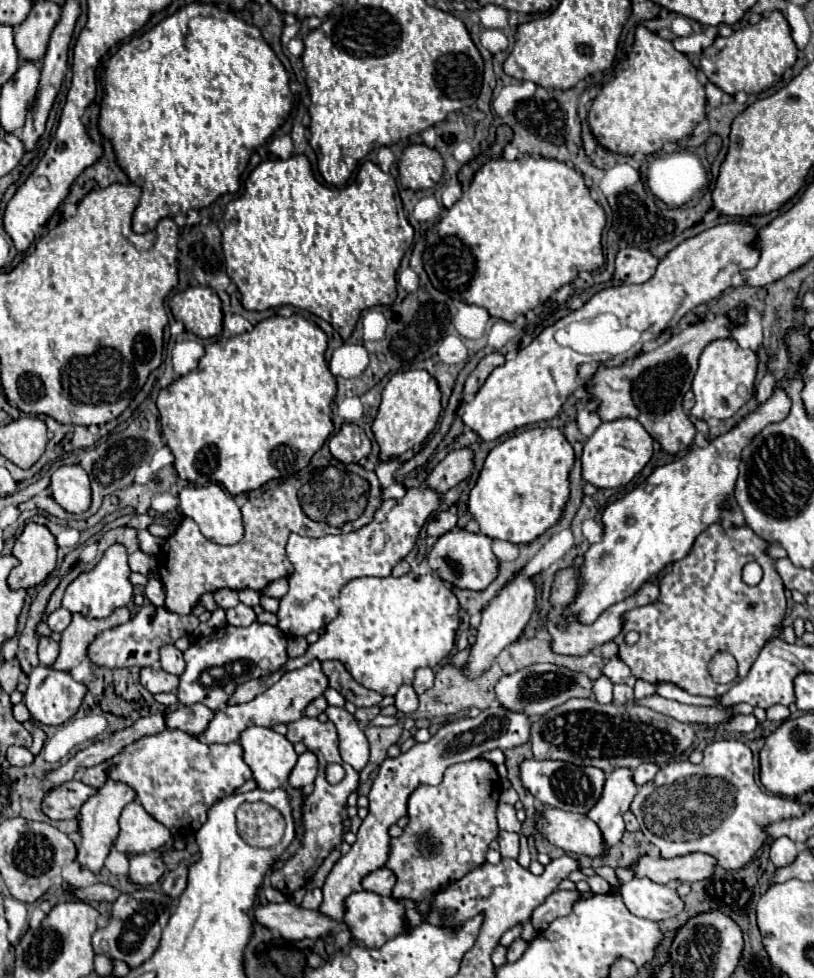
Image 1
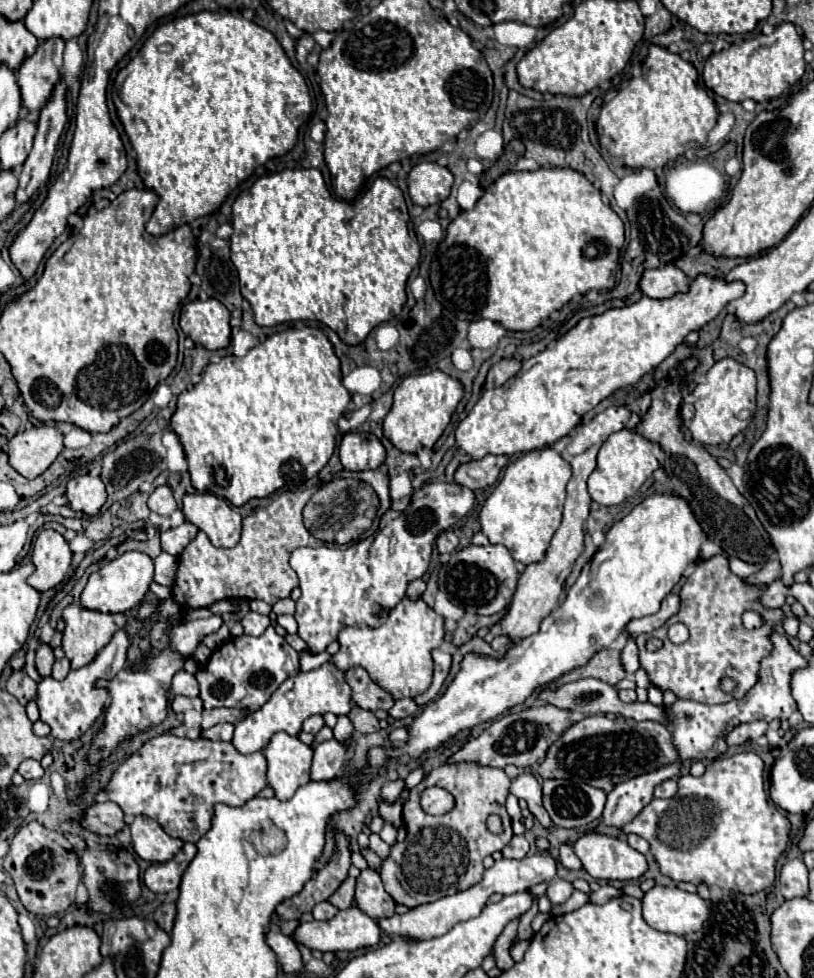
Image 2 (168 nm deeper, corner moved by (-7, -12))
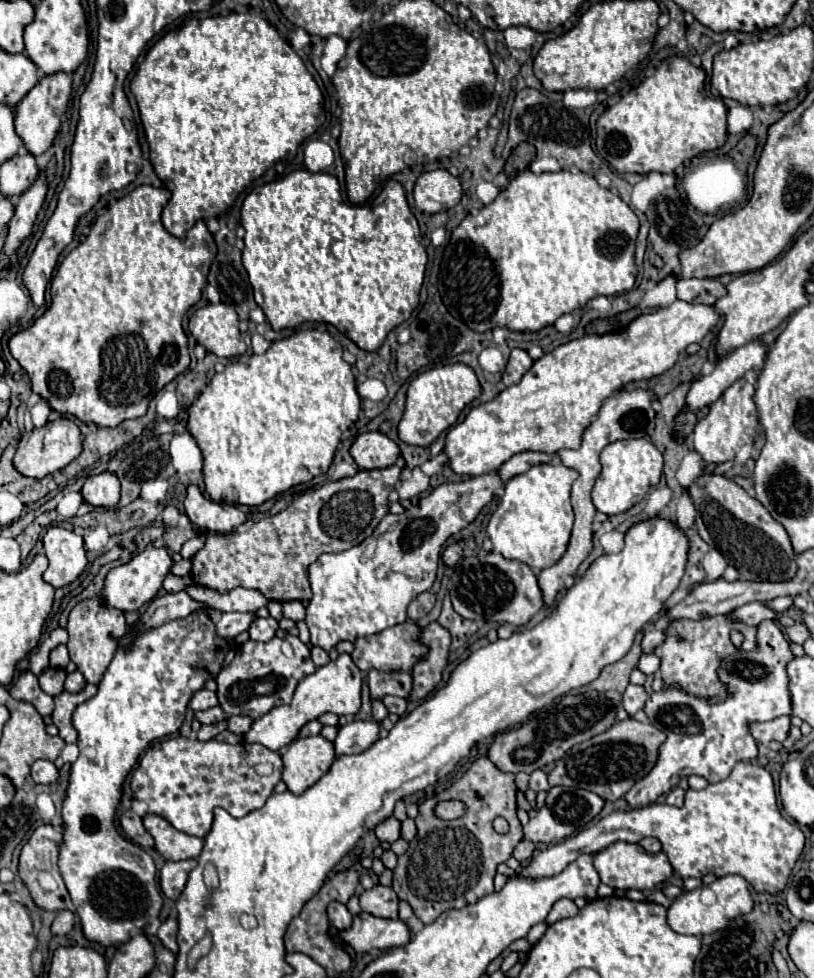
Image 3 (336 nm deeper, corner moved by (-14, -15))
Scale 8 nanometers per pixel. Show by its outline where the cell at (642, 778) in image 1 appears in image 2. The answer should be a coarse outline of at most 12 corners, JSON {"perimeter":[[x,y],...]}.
{"perimeter":[[677,779],[655,787],[655,797],[667,799],[677,793]]}

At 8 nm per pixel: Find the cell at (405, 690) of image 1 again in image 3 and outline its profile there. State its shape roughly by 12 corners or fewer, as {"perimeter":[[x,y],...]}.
{"perimeter":[[384,696],[382,702],[388,712],[404,716],[404,698]]}

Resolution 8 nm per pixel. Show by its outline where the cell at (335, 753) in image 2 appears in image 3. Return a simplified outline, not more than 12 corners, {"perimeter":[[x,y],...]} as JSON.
{"perimeter":[[352,720],[334,740],[336,756],[358,754],[378,740],[376,720]]}

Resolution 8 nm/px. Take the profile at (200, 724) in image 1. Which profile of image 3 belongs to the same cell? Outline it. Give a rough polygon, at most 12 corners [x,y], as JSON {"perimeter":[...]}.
{"perimeter":[[230,716],[228,730],[246,734],[252,726],[248,716]]}

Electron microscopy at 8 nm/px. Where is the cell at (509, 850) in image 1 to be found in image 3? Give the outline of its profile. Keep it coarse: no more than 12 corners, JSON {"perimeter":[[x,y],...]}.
{"perimeter":[[520,840],[514,848],[518,862],[532,858],[534,846],[530,840]]}

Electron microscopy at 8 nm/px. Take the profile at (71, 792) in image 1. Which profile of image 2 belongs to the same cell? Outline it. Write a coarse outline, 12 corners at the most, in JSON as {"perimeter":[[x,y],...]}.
{"perimeter":[[93,803],[77,821],[97,835],[115,835],[125,825],[121,807]]}

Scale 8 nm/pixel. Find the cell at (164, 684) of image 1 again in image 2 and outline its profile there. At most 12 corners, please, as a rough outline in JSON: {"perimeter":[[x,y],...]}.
{"perimeter":[[173,697],[175,713],[203,709],[199,697]]}

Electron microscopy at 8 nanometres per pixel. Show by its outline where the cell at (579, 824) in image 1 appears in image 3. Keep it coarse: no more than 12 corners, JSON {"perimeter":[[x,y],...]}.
{"perimeter":[[616,842],[594,856],[600,880],[654,890],[672,878],[664,852]]}

